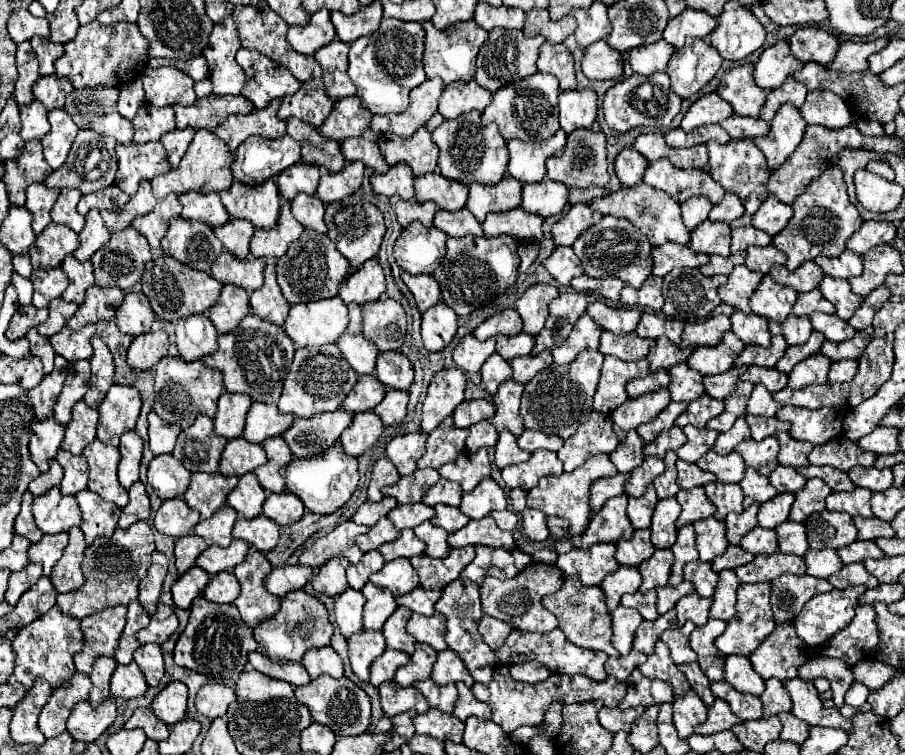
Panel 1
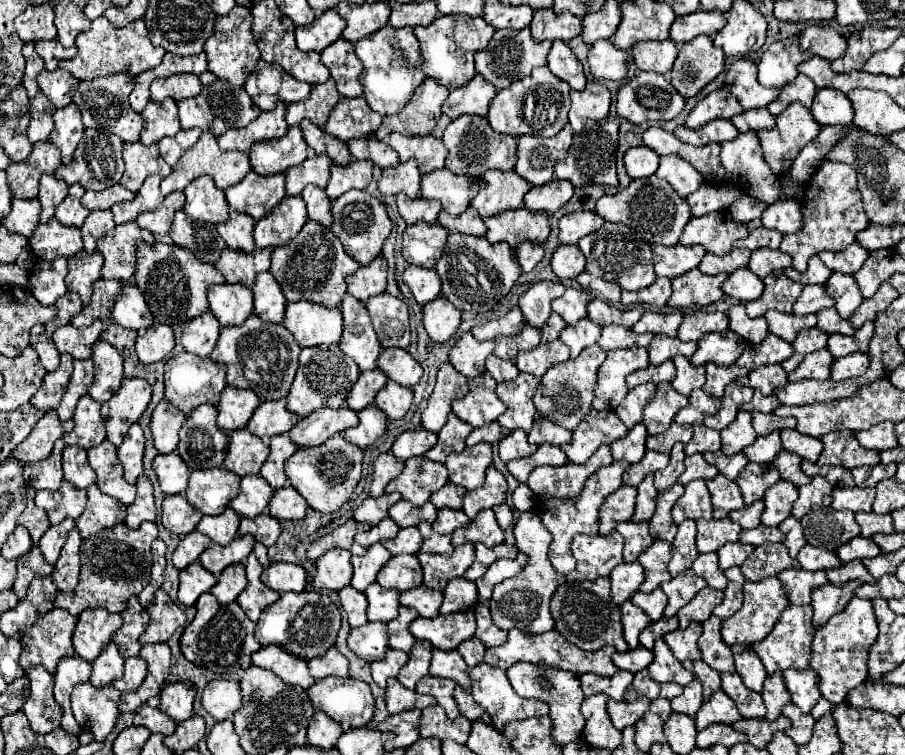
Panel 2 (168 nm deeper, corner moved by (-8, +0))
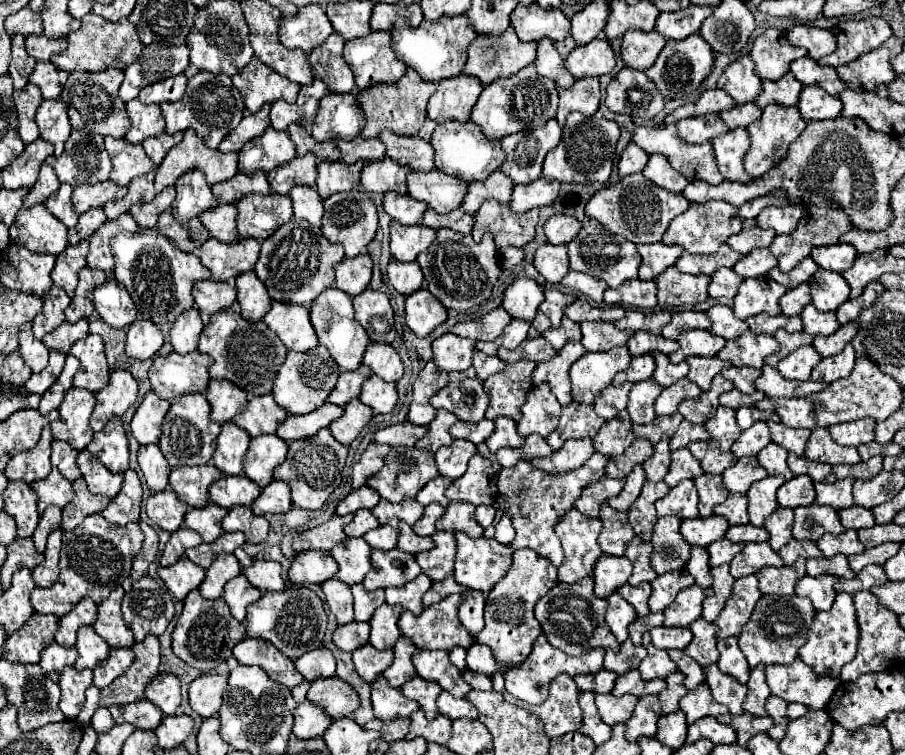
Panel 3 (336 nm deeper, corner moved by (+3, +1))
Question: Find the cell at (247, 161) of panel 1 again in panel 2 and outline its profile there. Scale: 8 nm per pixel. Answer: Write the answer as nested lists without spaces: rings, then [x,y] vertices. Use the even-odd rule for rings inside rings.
[[[290,127],[280,139],[256,141],[250,149],[250,165],[258,175],[286,173],[308,157],[308,145],[300,127]]]

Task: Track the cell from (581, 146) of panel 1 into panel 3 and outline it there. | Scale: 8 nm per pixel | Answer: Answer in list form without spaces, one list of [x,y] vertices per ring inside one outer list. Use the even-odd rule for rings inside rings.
[[[571,112],[563,128],[563,138],[559,146],[547,154],[543,162],[543,176],[547,180],[559,182],[601,182],[607,184],[613,168],[613,150],[619,140],[619,126],[613,120],[603,118],[599,112],[585,116],[581,112]]]

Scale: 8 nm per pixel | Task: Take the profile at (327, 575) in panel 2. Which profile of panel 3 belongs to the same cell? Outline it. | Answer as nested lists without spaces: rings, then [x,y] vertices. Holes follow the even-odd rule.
[[[305,550],[295,554],[293,564],[287,572],[293,584],[323,584],[325,580],[333,578],[337,572],[337,562],[331,552],[323,550]]]

